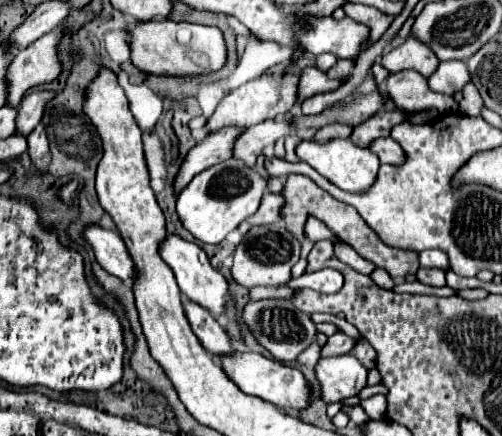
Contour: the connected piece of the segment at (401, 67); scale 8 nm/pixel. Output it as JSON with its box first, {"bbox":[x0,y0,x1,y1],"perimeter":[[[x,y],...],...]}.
{"bbox":[381,39,439,77],"perimeter":[[[407,39],[401,47],[383,55],[381,63],[391,73],[413,69],[413,71],[423,73],[425,77],[431,77],[439,67],[437,55],[425,43],[421,43],[417,39]]]}

